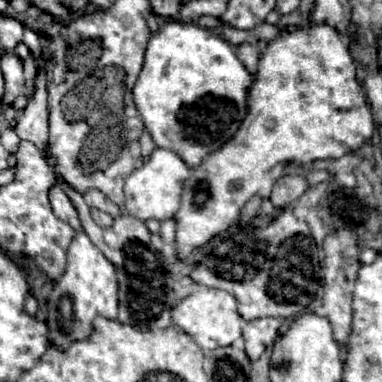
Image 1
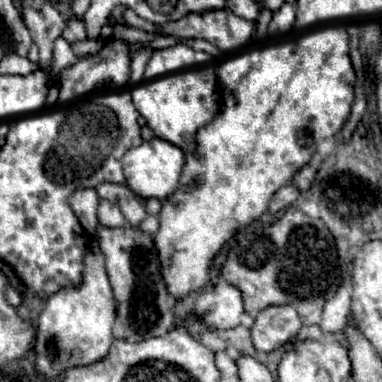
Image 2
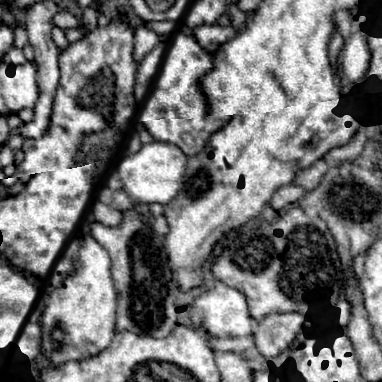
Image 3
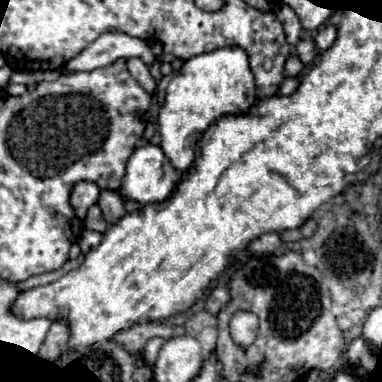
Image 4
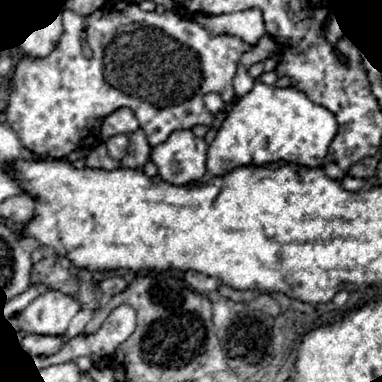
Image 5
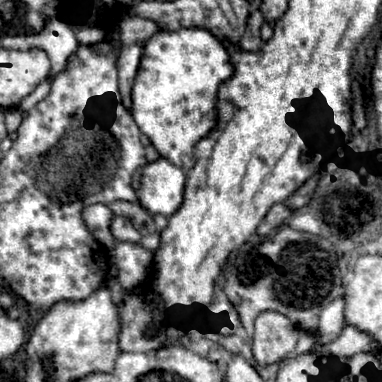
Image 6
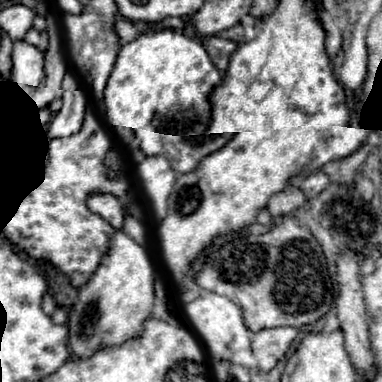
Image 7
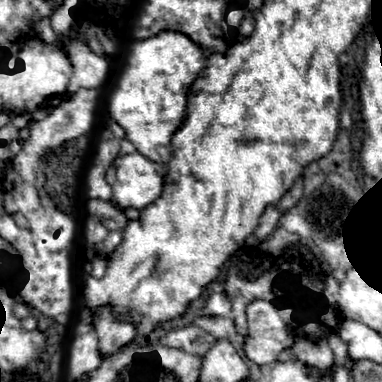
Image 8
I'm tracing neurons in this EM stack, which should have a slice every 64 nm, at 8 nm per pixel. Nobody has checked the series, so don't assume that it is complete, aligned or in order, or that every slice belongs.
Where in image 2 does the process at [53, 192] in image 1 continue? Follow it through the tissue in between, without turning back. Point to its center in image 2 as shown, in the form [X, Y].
[84, 203]

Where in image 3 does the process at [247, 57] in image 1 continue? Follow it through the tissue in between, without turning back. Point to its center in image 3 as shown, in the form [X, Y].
[210, 37]

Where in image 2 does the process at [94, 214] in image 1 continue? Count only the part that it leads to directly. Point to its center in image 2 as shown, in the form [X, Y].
[109, 215]

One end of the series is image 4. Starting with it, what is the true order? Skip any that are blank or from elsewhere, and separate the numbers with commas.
4, 5, 8, 6, 2, 3, 7, 1

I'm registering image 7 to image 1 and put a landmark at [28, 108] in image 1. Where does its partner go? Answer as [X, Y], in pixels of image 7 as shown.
[65, 107]

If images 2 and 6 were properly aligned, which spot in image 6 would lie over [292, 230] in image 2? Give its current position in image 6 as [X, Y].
[284, 245]

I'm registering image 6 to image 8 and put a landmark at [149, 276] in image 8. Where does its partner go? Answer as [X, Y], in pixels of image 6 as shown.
[172, 287]

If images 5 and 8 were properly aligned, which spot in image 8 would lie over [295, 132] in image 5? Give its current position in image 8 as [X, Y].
[163, 72]

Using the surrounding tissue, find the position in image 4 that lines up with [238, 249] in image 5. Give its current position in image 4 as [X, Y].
[253, 205]

